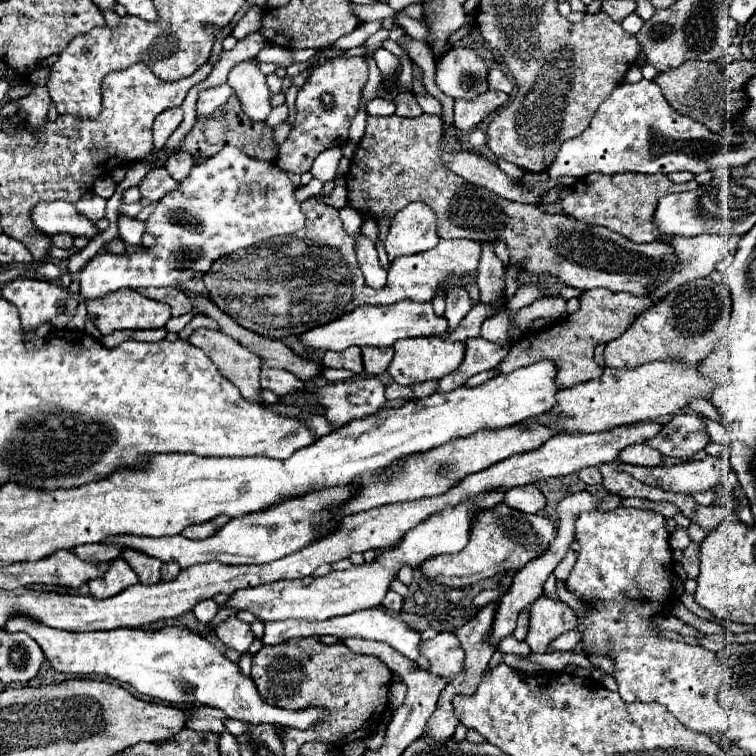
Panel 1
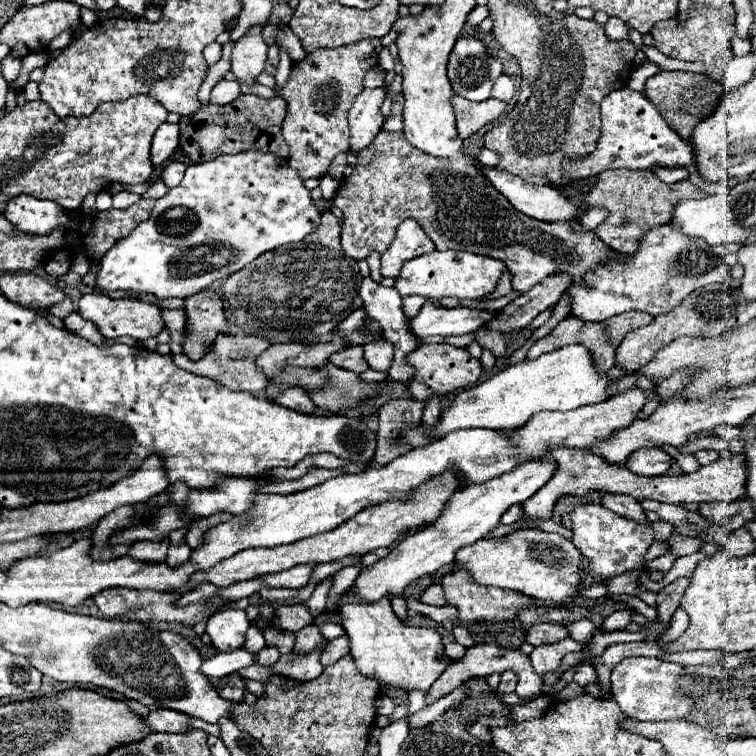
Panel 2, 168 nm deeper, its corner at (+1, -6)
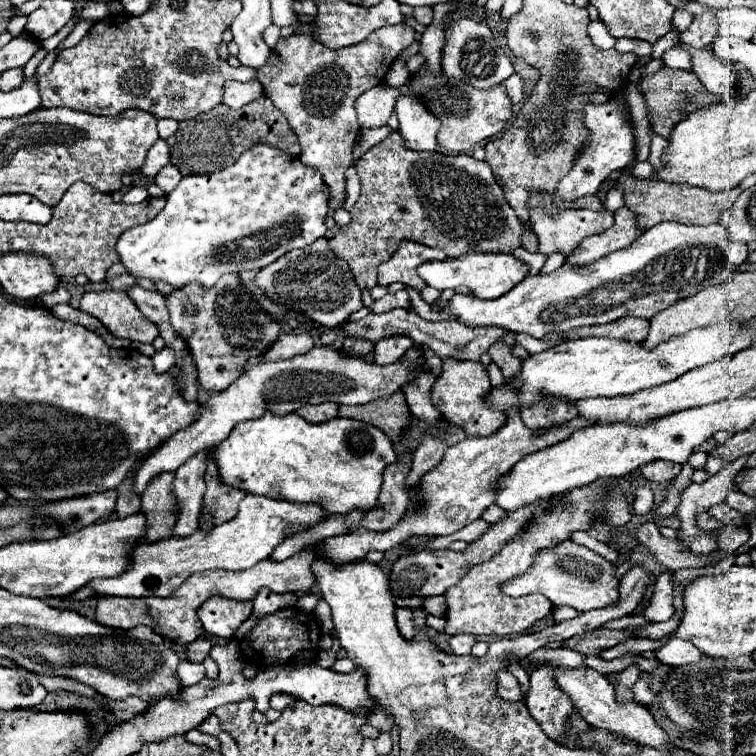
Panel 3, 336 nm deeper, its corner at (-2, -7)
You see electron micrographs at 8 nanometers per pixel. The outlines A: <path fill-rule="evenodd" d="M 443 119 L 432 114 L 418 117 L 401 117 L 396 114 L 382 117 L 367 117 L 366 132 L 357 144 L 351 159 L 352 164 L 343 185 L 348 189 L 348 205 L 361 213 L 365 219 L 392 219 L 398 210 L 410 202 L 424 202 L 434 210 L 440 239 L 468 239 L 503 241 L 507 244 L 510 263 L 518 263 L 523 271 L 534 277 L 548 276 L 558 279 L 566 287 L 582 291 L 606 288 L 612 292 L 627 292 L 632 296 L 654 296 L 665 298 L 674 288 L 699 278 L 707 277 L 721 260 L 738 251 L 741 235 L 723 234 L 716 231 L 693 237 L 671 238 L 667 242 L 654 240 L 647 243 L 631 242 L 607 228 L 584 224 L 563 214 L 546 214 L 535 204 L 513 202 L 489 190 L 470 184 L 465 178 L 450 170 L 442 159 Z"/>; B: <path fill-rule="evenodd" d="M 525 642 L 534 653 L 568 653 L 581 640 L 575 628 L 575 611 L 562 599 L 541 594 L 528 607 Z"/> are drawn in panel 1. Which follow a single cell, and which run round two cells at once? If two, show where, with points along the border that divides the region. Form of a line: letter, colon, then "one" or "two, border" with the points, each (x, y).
A: two, border (666, 242), (673, 247), (678, 262), (669, 276), (649, 292), (650, 295)
B: two, border (572, 629), (561, 633), (553, 639), (547, 645), (547, 652)

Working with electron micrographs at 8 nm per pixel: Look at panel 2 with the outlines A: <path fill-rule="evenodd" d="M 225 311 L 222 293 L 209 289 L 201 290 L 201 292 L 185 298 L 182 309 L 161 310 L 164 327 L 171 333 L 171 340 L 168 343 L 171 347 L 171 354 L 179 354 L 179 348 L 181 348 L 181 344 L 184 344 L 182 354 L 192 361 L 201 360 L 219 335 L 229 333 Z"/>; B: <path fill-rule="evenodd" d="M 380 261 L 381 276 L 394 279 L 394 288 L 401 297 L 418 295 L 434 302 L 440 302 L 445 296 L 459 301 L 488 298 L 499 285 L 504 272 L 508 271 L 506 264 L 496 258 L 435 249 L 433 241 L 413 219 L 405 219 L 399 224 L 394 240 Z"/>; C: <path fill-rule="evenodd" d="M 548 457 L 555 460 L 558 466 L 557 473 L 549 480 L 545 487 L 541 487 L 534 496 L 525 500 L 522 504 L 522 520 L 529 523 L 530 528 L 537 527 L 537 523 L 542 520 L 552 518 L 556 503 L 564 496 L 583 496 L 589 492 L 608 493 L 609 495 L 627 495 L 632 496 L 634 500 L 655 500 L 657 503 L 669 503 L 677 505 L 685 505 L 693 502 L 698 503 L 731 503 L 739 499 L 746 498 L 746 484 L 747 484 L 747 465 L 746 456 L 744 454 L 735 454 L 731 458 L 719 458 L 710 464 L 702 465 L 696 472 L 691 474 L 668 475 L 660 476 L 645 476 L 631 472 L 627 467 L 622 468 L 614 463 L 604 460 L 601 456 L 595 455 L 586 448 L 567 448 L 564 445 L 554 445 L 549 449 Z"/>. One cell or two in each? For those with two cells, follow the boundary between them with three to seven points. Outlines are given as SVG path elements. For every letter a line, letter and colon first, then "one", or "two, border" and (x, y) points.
A: two, border (182, 308), (185, 319), (184, 343)
B: two, border (436, 249), (405, 261), (396, 279)
C: one

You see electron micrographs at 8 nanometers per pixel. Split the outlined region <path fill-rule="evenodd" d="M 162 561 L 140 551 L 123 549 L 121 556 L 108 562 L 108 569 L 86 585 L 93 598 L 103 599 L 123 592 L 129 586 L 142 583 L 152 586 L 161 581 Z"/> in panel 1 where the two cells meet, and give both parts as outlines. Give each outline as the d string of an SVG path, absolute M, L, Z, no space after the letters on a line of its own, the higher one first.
M123 549L121 557L129 564L131 570L134 570L139 578L139 583L152 586L161 581L161 566L163 563L158 558L131 549Z
M121 556L108 562L108 569L101 576L90 580L86 585L93 598L103 599L123 592L129 586L139 583L139 578Z

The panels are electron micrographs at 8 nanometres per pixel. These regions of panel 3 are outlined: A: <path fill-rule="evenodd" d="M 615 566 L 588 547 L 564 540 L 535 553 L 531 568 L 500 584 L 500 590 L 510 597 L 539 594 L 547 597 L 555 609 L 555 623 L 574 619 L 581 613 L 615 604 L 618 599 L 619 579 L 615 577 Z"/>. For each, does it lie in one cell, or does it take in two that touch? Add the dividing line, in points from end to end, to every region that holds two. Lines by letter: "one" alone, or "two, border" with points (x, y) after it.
A: two, border (555, 606), (567, 604), (581, 612)

